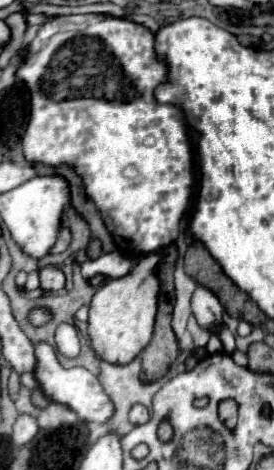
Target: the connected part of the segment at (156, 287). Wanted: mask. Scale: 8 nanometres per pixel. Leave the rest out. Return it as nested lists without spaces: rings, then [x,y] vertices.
[[[159,254],[145,255],[127,275],[109,279],[97,289],[89,307],[89,339],[101,359],[109,363],[129,363],[149,343],[157,313],[157,295],[161,291],[161,281],[155,273],[159,260]]]

